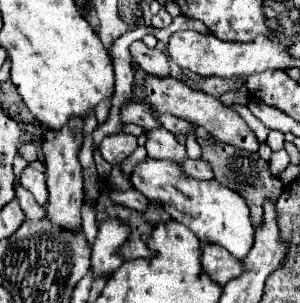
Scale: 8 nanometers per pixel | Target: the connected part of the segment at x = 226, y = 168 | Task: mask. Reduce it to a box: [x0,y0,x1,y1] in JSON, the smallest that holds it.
[198,139,284,227]

